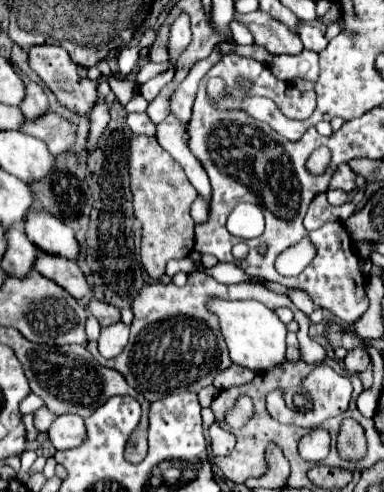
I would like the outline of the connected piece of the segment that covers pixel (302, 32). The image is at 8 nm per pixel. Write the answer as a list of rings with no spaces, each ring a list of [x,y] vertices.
[[[303,23],[299,27],[299,37],[301,37],[305,49],[309,49],[309,51],[319,53],[327,45],[327,39],[323,35],[323,31],[319,27],[315,27],[315,25],[305,25]]]

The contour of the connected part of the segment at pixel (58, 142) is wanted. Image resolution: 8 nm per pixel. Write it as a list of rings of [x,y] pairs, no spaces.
[[[53,111],[45,113],[43,117],[35,121],[25,121],[23,131],[45,141],[53,155],[71,151],[75,145],[75,137],[77,137],[77,127]]]

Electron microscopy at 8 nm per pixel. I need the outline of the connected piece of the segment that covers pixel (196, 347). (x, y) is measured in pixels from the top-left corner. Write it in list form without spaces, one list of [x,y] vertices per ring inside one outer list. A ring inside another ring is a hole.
[[[191,273],[185,287],[177,287],[173,283],[163,285],[145,285],[141,293],[133,301],[135,319],[131,323],[131,339],[125,351],[117,359],[103,359],[95,347],[95,341],[87,343],[87,351],[105,367],[119,369],[119,373],[127,379],[131,387],[145,395],[149,401],[163,399],[173,391],[191,391],[199,393],[203,387],[211,385],[213,379],[231,365],[229,351],[225,341],[221,339],[219,319],[207,309],[209,299],[255,299],[269,309],[289,307],[295,313],[295,321],[299,323],[299,345],[301,359],[314,364],[322,362],[327,357],[327,351],[319,343],[309,337],[309,317],[305,317],[287,295],[277,295],[263,285],[237,283],[223,285],[217,283],[207,273]]]

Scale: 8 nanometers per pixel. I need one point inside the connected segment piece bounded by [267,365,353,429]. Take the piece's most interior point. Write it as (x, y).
(330, 392)

